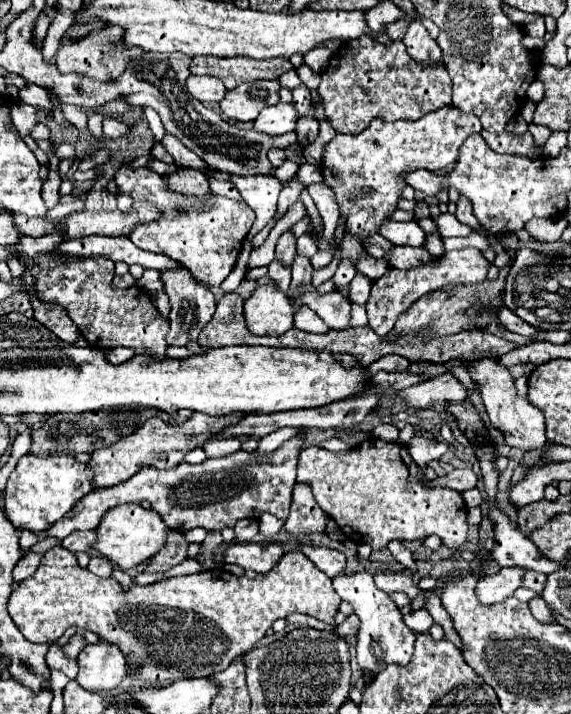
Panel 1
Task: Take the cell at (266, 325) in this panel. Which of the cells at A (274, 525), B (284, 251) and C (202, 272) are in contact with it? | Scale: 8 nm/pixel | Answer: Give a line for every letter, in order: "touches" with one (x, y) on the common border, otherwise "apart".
A: apart
B: apart
C: apart

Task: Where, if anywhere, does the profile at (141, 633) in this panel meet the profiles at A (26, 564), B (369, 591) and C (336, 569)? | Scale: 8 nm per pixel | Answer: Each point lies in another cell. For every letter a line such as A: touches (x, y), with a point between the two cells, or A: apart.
A: touches (33, 572)
B: touches (335, 590)
C: touches (315, 564)

